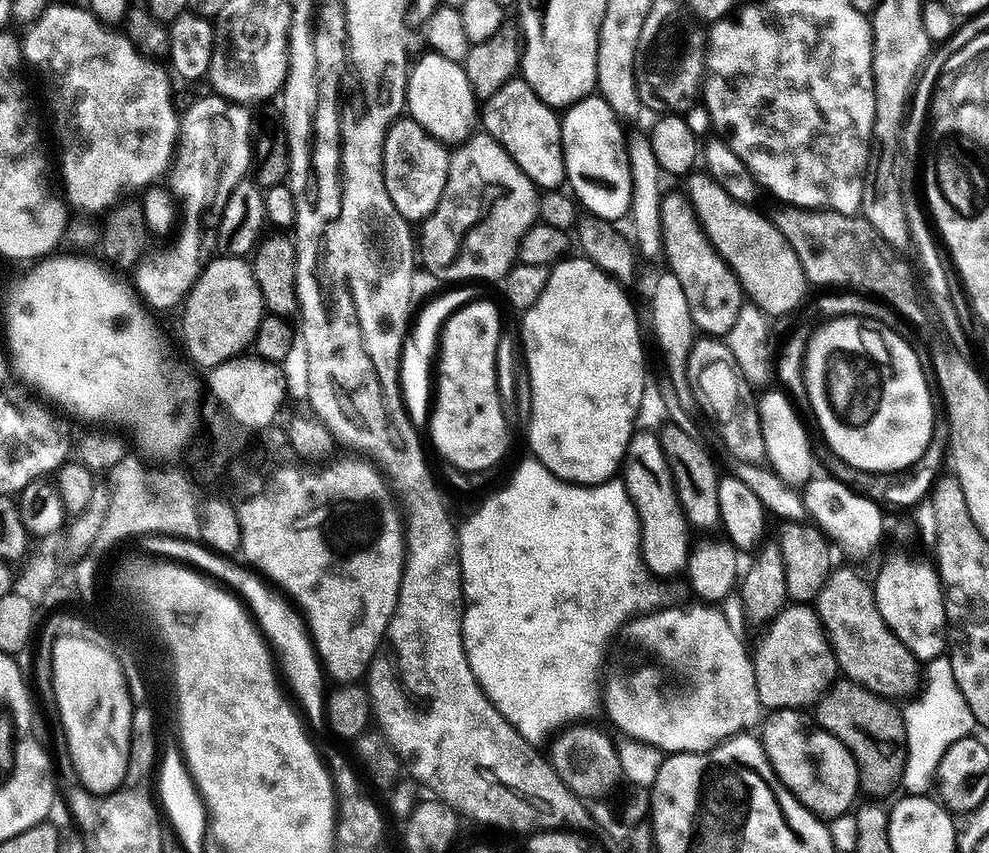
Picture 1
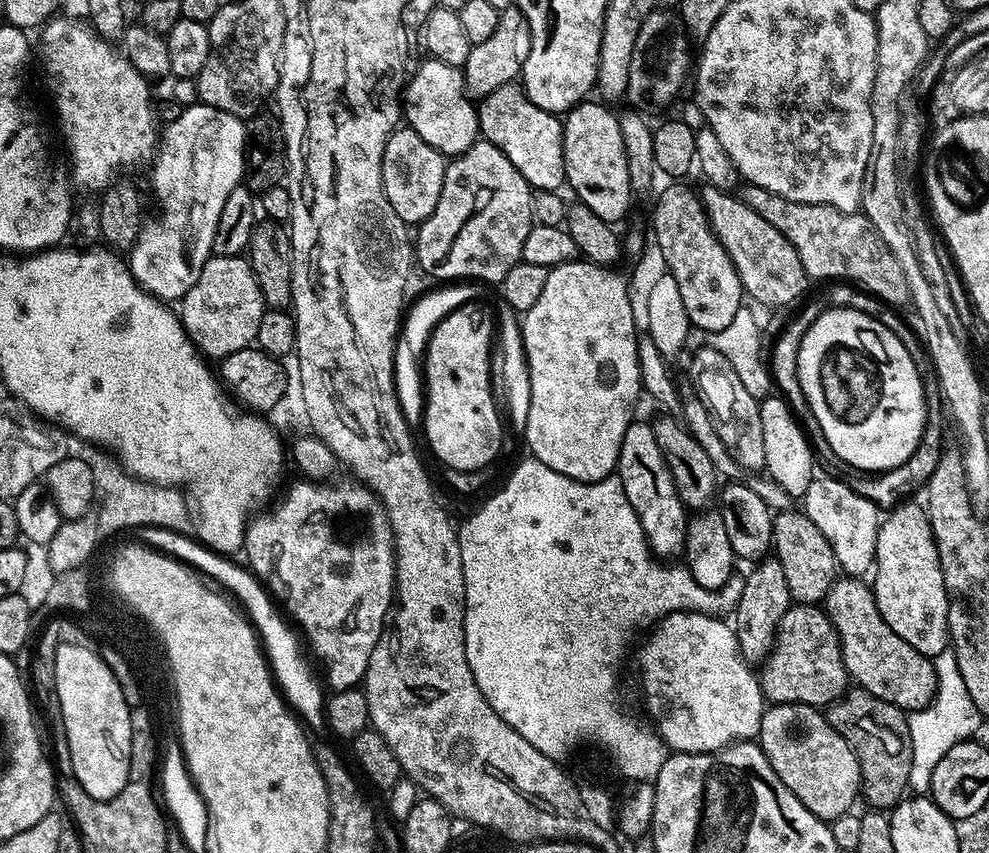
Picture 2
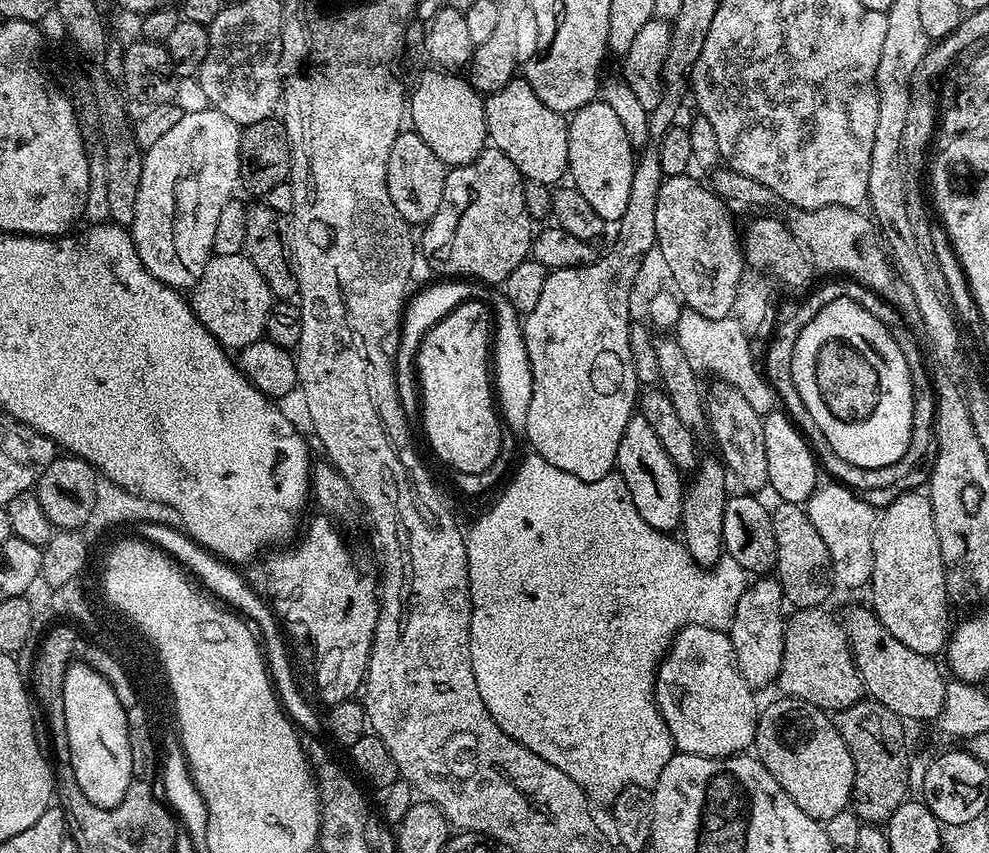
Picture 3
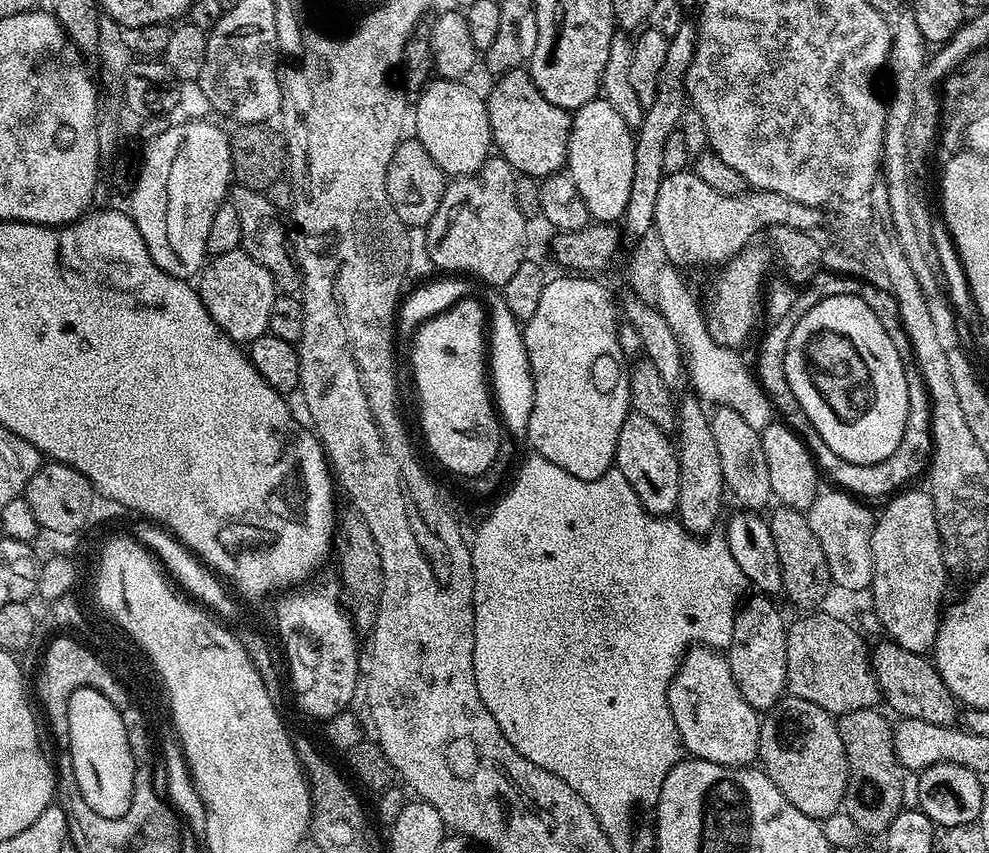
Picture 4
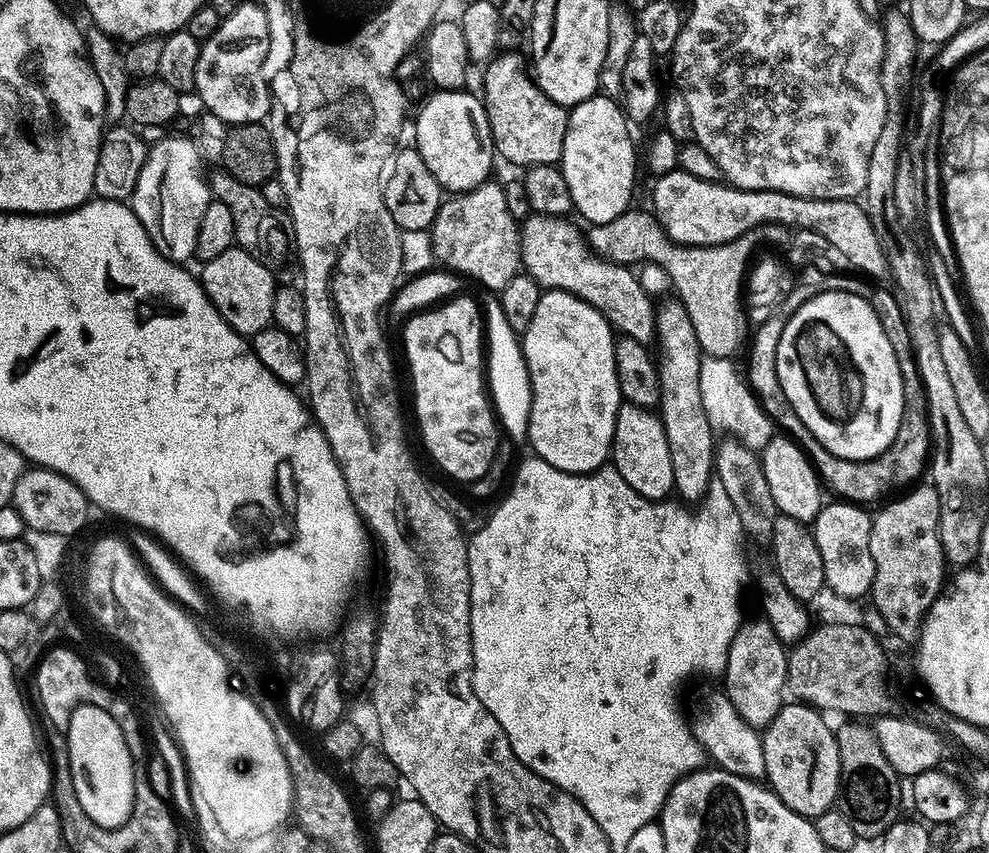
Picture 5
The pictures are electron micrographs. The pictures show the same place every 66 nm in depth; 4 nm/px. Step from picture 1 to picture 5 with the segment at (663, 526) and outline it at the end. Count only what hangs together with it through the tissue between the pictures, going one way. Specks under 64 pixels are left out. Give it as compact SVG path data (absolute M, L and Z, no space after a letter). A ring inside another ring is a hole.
M627 402L621 403L614 426L611 463L642 494L642 498L667 500L673 495L674 466L670 462L670 442L666 438L664 424L651 408L643 408Z

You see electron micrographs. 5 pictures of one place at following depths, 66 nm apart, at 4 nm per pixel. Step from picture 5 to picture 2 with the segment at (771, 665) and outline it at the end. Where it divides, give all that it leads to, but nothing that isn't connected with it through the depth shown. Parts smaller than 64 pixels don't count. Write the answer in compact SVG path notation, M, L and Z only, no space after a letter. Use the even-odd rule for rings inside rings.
M765 558L755 565L749 576L743 577L742 594L734 609L734 631L740 652L749 665L756 666L767 660L772 650L772 642L776 639L776 631L786 610L794 601L786 586L786 574L782 574L782 566L774 558Z

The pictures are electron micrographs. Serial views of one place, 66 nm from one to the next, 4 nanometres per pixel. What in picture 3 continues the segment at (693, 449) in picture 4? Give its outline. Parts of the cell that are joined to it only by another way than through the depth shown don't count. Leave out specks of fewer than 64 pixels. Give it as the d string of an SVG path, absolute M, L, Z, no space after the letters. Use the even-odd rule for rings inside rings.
M704 458L696 465L696 471L691 480L684 493L679 531L682 533L684 547L694 558L694 562L702 568L709 569L720 560L721 556L725 555L722 518L724 517L724 507L730 495L730 489L728 489L730 476L725 465L719 459L708 460L708 458Z

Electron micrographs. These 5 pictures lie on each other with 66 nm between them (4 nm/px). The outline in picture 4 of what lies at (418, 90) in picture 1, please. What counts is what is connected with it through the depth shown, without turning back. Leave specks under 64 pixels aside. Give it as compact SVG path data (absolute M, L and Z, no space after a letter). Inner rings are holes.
M432 78L428 80L422 91L415 97L416 100L416 132L414 132L415 139L420 141L422 146L426 146L426 154L430 154L430 158L434 158L434 162L438 167L445 172L449 177L455 178L457 176L469 176L477 172L484 163L488 160L490 153L493 151L494 145L492 143L492 127L490 126L490 118L488 117L488 105L472 88L467 88L467 83L458 80L441 80L439 78Z

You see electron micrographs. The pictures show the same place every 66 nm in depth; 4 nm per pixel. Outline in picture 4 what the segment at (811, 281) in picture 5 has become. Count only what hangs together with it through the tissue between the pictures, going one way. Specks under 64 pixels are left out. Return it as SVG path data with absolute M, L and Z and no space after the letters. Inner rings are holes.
M811 290L801 291L792 309L783 318L768 324L769 328L765 330L764 337L760 340L760 349L756 352L756 364L754 363L754 375L759 380L762 390L770 398L773 409L778 410L779 419L804 441L804 445L812 453L813 460L819 457L817 449L820 447L821 435L818 434L818 430L814 430L814 426L806 418L806 410L798 406L798 398L794 398L794 390L790 390L790 382L787 381L786 376L786 346L790 342L790 334L794 334L794 326L798 326L800 319L818 303L818 298L821 297L813 294Z

